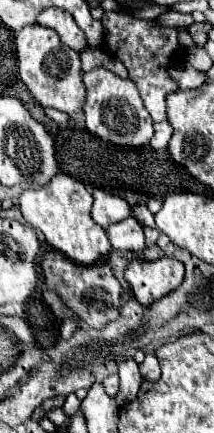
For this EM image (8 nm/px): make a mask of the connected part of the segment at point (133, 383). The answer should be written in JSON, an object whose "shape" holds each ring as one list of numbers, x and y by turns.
{"shape":[[125,359,119,365,119,377,121,377,121,391,115,397,115,401,117,401,117,405,123,405,125,401,133,401,143,379,141,379,141,373,139,373,139,365,133,359]]}

